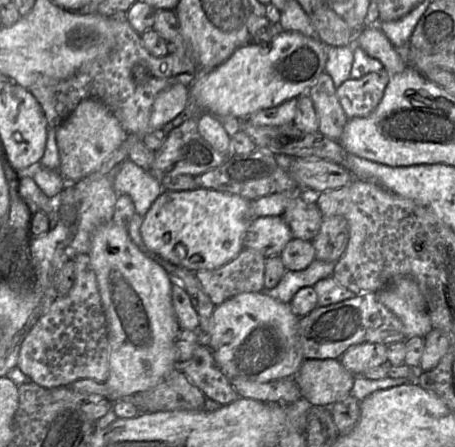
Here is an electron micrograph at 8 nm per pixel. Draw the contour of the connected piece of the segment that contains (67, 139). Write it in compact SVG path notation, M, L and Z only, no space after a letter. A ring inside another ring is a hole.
M95 98L82 100L65 121L56 128L61 175L69 183L75 183L94 173L127 137L128 134L118 119L100 100Z

